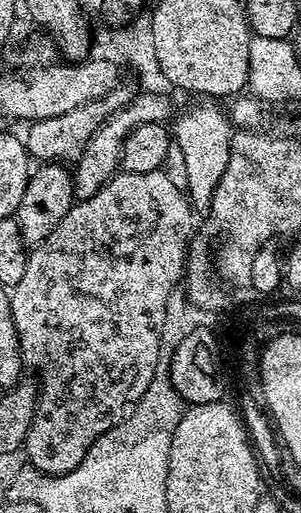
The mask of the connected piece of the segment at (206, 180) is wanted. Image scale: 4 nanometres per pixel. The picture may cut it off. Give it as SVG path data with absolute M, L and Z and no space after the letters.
M200 103L188 109L192 117L187 117L181 112L173 124L172 134L174 141L180 145L180 150L186 162L185 190L189 201L195 210L207 210L212 193L220 181L229 161L229 141L232 136L227 114L222 111L219 115L208 117L208 103Z

